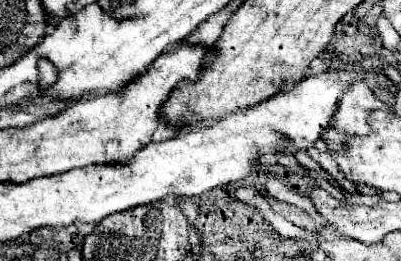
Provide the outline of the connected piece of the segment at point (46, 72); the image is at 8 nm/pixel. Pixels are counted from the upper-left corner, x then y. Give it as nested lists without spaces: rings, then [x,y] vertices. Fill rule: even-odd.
[[[39,61],[39,85],[47,89],[51,81],[55,81],[55,65],[51,65],[51,61]]]

